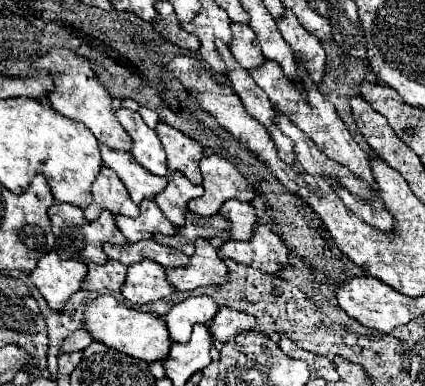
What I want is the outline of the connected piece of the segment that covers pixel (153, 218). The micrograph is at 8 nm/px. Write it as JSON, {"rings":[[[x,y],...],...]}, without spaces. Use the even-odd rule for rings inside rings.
{"rings":[[[145,198],[139,204],[139,210],[141,212],[137,218],[121,216],[121,214],[113,216],[117,228],[123,232],[127,242],[139,242],[143,238],[151,238],[151,234],[155,234],[155,232],[175,234],[175,226],[163,216],[159,206],[151,198]]]}

